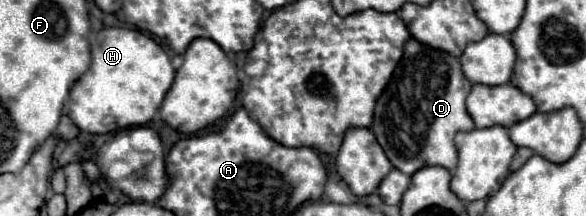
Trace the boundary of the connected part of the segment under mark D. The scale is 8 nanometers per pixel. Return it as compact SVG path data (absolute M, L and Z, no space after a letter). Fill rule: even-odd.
M414 38L406 42L402 60L376 102L374 124L370 128L394 168L404 174L414 174L424 166L456 168L458 156L454 136L460 130L470 132L474 128L464 104L470 88L472 84L462 76L460 60L456 56L426 46Z

